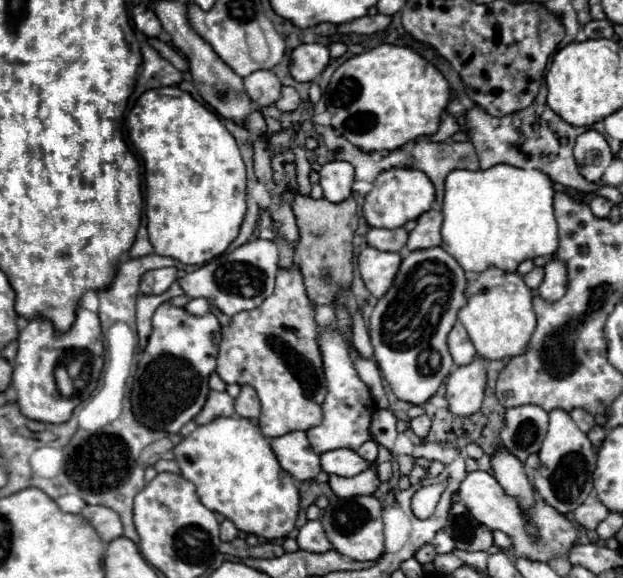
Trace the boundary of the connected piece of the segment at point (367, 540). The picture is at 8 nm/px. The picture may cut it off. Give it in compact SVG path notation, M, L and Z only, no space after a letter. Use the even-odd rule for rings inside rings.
M357 496L349 500L331 500L331 504L325 508L321 524L327 532L329 542L333 548L359 562L367 560L379 560L383 554L383 520L381 520L381 502L375 496Z

